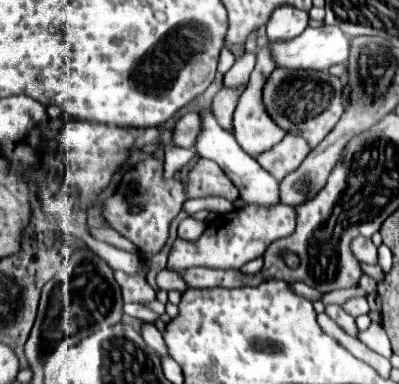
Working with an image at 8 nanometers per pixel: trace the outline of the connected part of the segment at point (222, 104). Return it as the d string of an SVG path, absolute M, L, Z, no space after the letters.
M222 87L214 99L212 99L212 115L214 119L220 123L222 129L226 129L228 133L232 133L232 115L234 115L234 109L238 105L238 99L242 95L244 87Z

